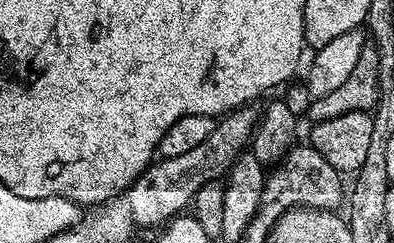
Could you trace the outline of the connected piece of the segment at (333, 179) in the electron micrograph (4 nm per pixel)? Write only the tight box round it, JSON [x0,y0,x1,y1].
[262,146,346,226]

